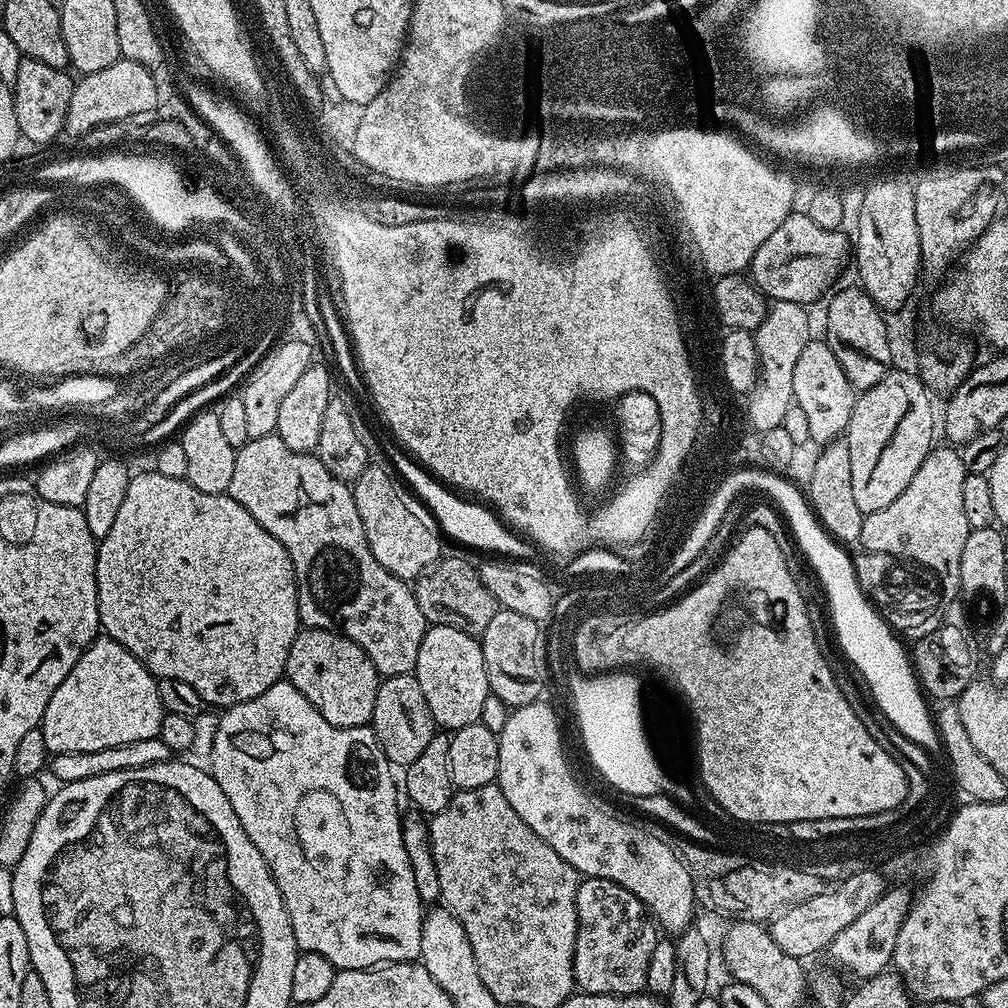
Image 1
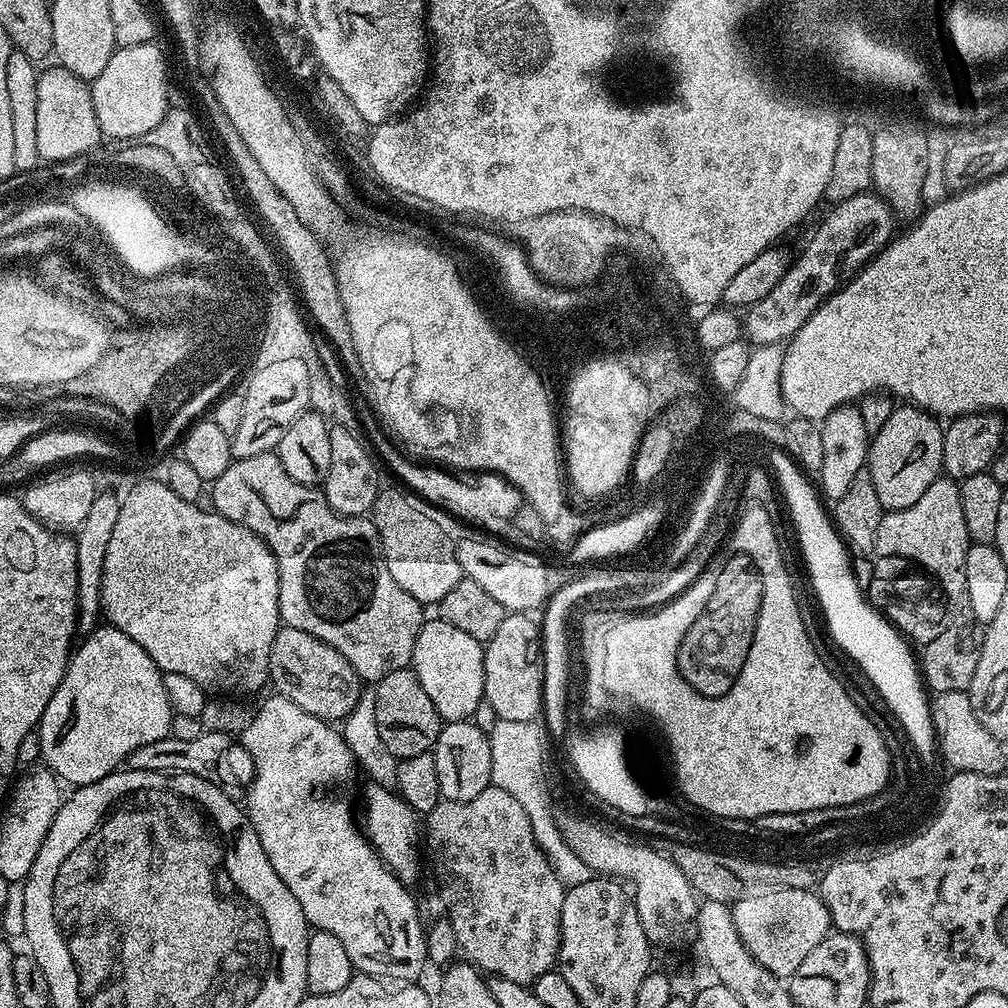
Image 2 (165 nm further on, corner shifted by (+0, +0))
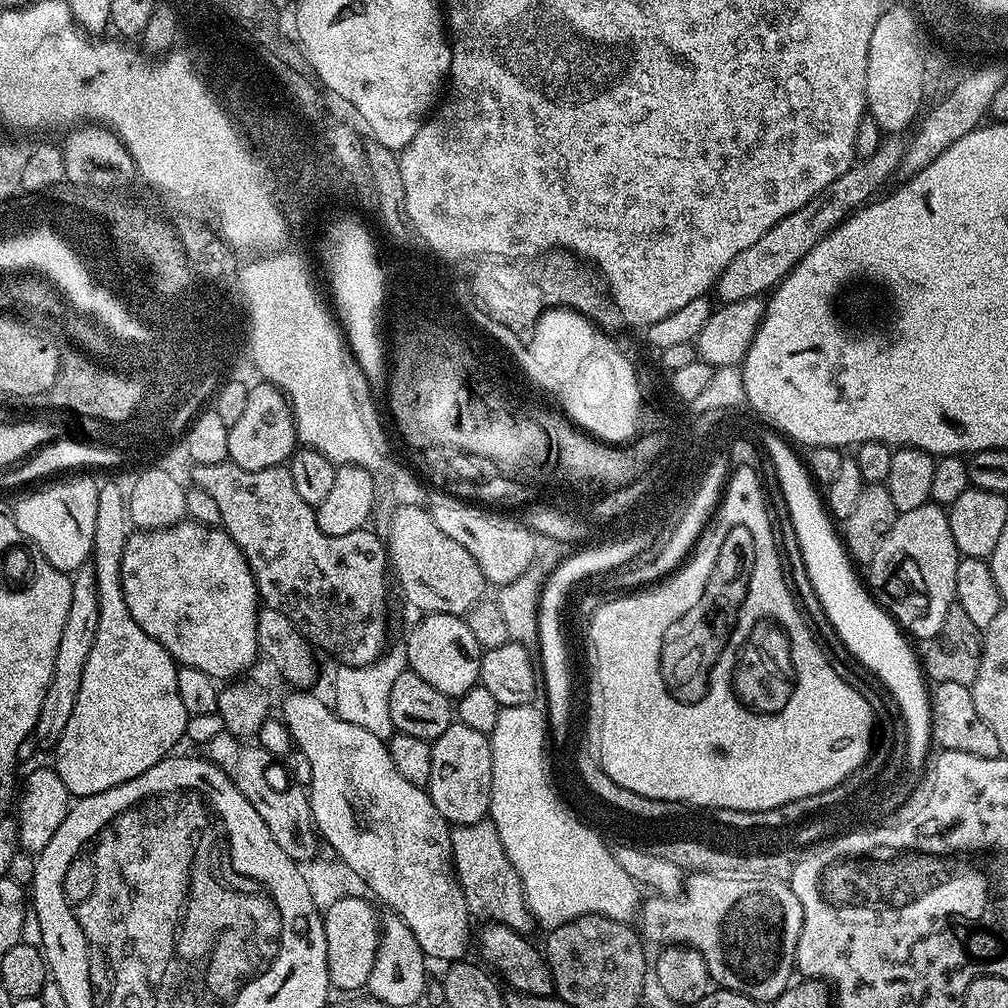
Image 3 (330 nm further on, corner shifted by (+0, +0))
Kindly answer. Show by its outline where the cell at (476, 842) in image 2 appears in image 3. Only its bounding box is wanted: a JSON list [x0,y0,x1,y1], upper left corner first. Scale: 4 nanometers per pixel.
[452,819,534,933]

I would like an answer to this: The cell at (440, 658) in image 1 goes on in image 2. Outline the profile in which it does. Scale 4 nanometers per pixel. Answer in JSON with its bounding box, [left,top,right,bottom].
[410,619,485,721]

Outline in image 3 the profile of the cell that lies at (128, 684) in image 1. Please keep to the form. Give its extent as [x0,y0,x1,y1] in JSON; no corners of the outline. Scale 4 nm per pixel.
[54,482,189,798]

